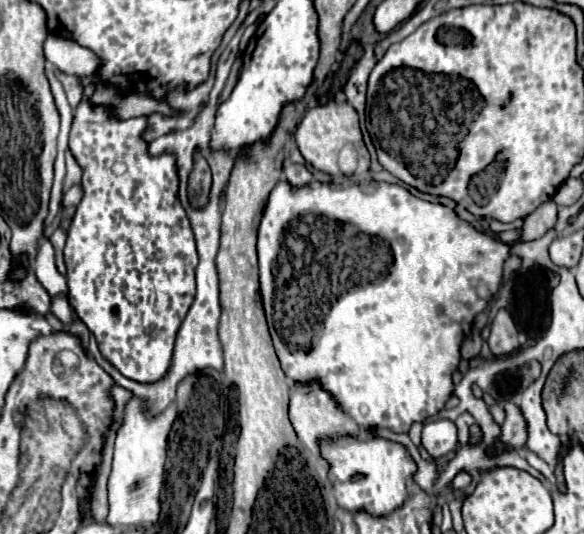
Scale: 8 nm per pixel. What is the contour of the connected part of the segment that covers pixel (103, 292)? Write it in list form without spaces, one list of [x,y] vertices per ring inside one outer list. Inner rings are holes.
[[[94,84],[84,88],[84,100],[74,112],[74,124],[70,130],[70,150],[84,168],[84,198],[76,206],[64,248],[68,302],[96,336],[102,356],[118,368],[122,376],[140,384],[152,384],[168,374],[180,322],[184,320],[184,314],[188,314],[188,306],[194,302],[194,272],[199,262],[196,240],[178,198],[180,180],[174,154],[150,156],[146,142],[140,140],[146,116],[118,122],[104,106],[88,104],[92,92]],[[150,326],[154,326],[154,332],[146,334]]]

